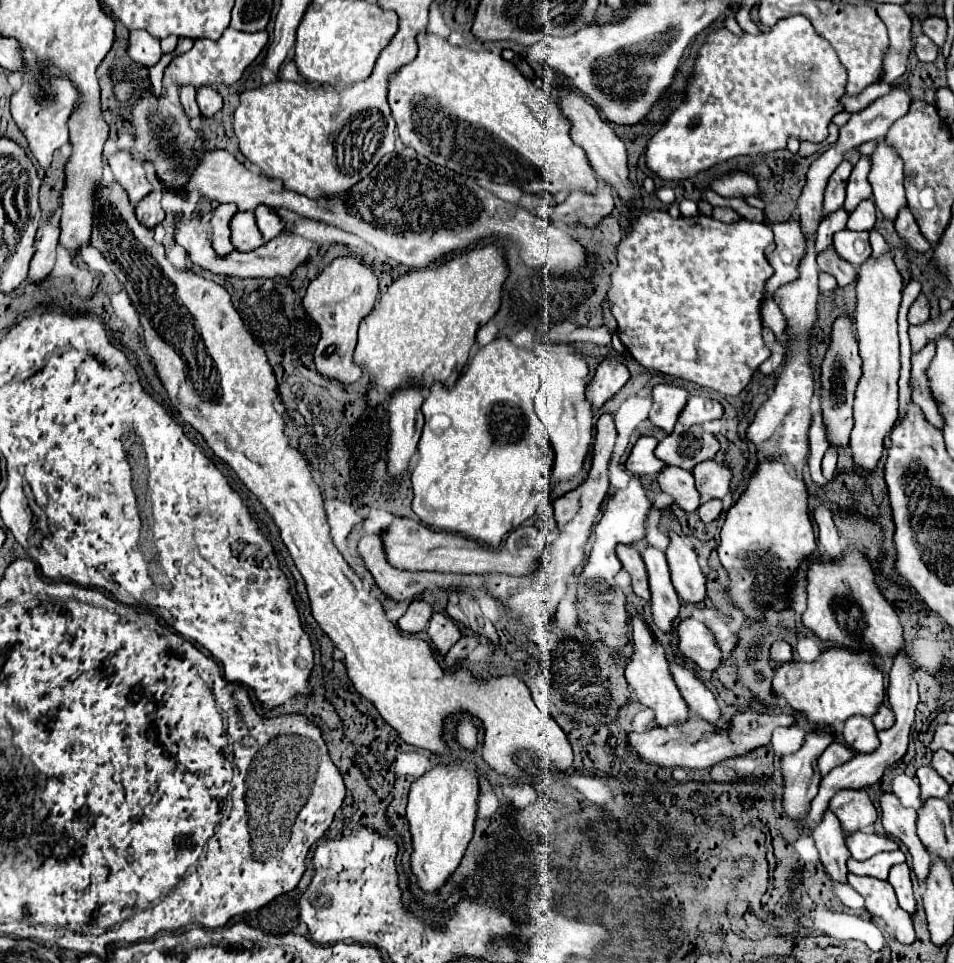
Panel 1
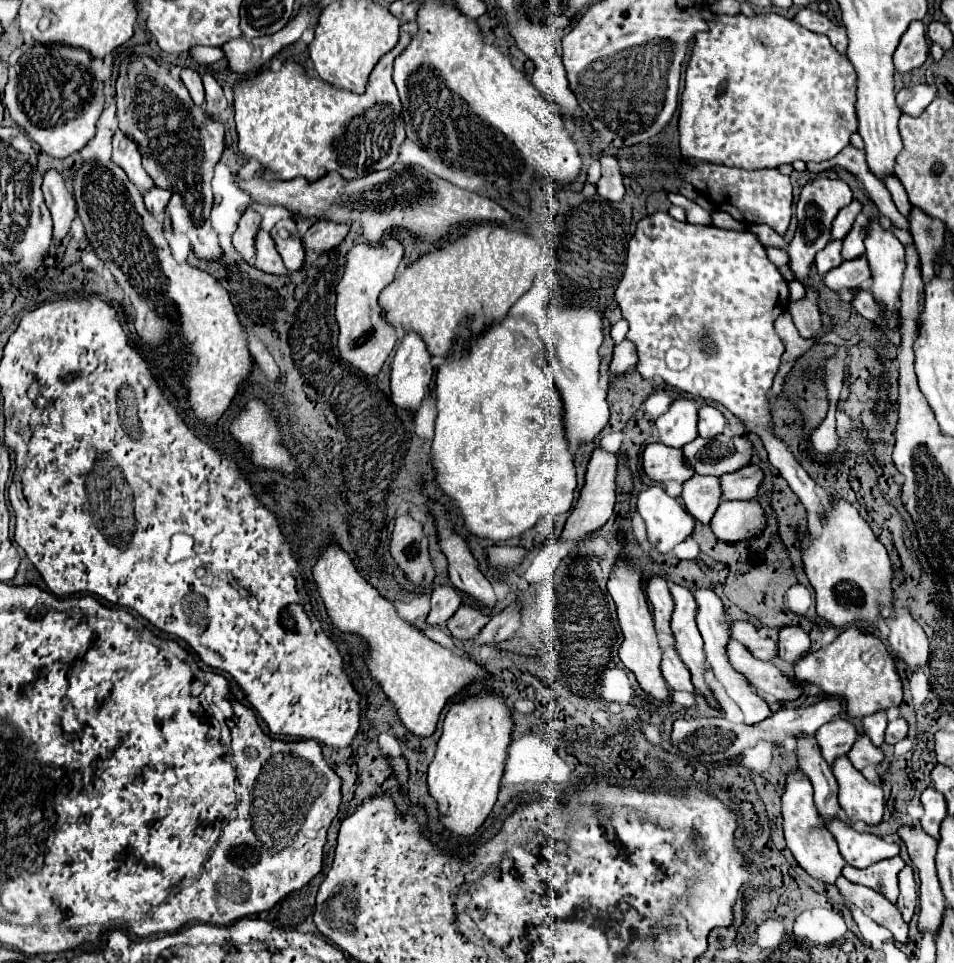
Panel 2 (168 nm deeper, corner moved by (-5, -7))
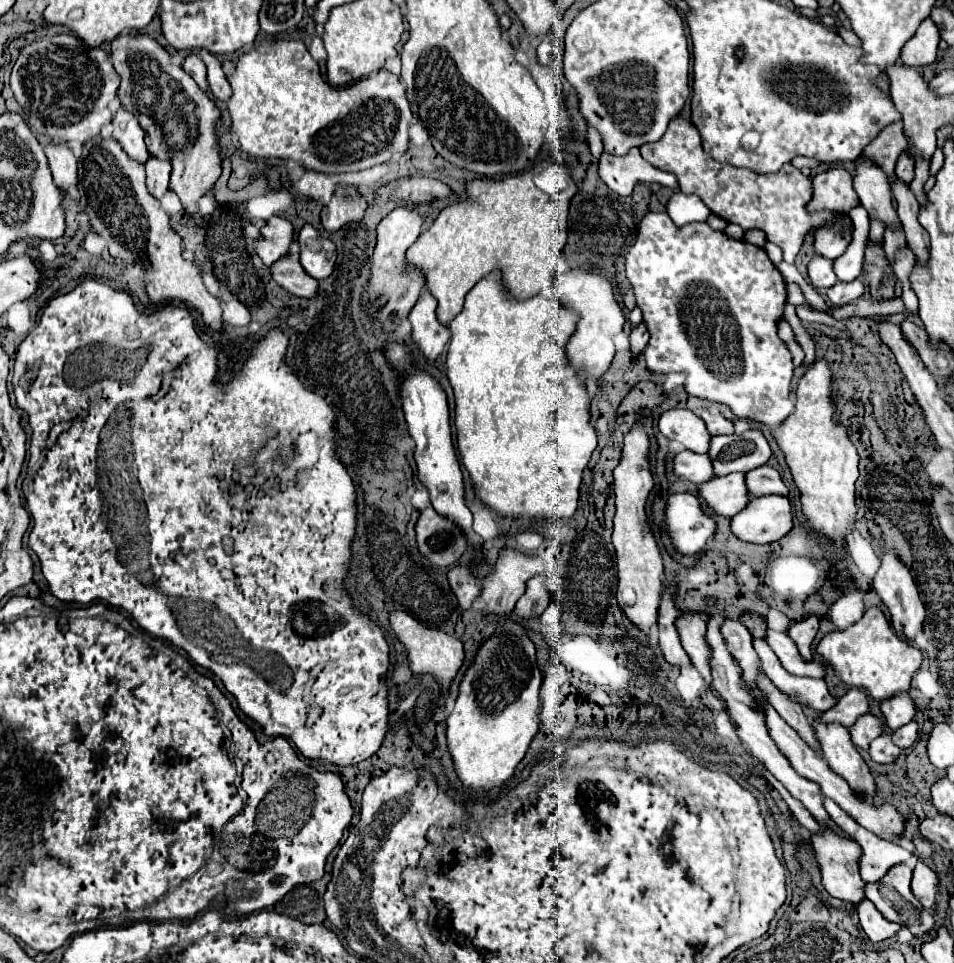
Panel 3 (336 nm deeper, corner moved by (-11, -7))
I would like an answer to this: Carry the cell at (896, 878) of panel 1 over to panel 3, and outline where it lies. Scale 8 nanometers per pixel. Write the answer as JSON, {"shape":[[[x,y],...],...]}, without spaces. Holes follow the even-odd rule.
{"shape":[[[918,861],[916,869],[914,869],[912,891],[914,891],[916,899],[922,901],[924,909],[930,909],[934,905],[936,893],[938,893],[938,875],[928,865],[924,865],[922,861]]]}

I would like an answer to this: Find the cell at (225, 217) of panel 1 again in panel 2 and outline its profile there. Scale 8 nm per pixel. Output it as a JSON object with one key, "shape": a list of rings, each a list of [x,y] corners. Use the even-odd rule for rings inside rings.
{"shape":[[[248,207],[248,209],[242,213],[242,217],[240,217],[240,221],[238,221],[238,227],[236,227],[234,235],[232,235],[232,247],[234,247],[238,253],[242,253],[242,257],[244,257],[246,261],[252,261],[252,255],[254,255],[252,239],[254,239],[254,235],[256,235],[258,227],[260,227],[260,221],[262,221],[262,217],[260,217],[256,211],[252,211],[252,207]]]}

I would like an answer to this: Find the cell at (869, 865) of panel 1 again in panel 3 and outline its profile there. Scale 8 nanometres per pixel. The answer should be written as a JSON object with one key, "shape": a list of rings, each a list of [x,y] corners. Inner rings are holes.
{"shape":[[[902,863],[892,867],[882,881],[866,883],[866,897],[882,911],[884,919],[908,927],[914,937],[926,937],[934,927],[930,925],[928,917],[924,921],[924,907],[914,897],[910,889],[912,881],[912,867]]]}

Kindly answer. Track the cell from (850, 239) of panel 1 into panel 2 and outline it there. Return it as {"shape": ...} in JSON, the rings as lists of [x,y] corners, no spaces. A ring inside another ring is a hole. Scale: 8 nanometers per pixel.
{"shape":[[[864,255],[842,261],[838,267],[824,275],[824,283],[830,289],[856,289],[868,281],[868,263],[864,263]]]}

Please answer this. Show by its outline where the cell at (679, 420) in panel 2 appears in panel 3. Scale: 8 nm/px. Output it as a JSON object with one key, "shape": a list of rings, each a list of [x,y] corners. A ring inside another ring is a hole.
{"shape":[[[670,409],[658,421],[660,431],[672,439],[680,441],[686,449],[694,453],[708,453],[712,435],[706,429],[706,423],[688,409]]]}

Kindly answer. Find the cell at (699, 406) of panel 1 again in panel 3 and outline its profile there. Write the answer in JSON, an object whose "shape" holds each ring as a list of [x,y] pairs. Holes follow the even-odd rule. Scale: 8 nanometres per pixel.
{"shape":[[[704,411],[700,417],[704,419],[704,423],[712,435],[732,435],[734,433],[734,423],[720,413]]]}

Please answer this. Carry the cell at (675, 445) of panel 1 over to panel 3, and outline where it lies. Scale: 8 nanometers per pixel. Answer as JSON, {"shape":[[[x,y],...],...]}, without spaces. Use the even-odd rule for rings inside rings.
{"shape":[[[750,429],[742,435],[714,437],[710,441],[708,455],[714,463],[714,473],[720,477],[734,471],[748,473],[756,467],[766,465],[772,449],[762,431]]]}

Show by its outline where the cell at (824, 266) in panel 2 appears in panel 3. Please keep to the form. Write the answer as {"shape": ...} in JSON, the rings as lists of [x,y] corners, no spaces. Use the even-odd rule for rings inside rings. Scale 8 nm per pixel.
{"shape":[[[814,257],[808,263],[808,279],[816,289],[828,289],[836,283],[834,271],[832,271],[832,261],[830,259],[818,259]]]}

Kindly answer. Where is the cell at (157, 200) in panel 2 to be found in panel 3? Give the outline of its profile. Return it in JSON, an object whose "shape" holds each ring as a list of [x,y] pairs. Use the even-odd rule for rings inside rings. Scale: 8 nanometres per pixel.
{"shape":[[[154,155],[148,157],[146,161],[146,185],[148,185],[148,191],[160,199],[166,189],[168,189],[168,181],[170,181],[170,161],[168,159],[158,159]]]}

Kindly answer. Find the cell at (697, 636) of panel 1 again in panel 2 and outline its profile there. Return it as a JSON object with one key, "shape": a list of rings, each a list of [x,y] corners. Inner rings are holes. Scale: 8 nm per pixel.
{"shape":[[[734,639],[728,641],[726,657],[728,657],[728,663],[738,673],[742,673],[748,679],[748,683],[752,683],[752,687],[756,689],[756,693],[762,699],[766,699],[766,701],[792,701],[796,697],[800,697],[802,687],[798,687],[788,677],[784,677],[776,669],[774,663],[760,661],[760,659],[752,657],[744,649],[744,645],[736,643]]]}

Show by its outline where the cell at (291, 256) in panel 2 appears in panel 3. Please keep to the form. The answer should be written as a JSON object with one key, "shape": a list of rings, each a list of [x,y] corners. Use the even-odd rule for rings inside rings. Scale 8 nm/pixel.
{"shape":[[[312,225],[302,227],[298,241],[302,247],[300,263],[304,271],[314,279],[330,277],[336,265],[336,245],[324,233],[318,233]]]}

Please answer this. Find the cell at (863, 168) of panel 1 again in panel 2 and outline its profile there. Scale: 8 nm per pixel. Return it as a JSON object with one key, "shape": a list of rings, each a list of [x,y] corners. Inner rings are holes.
{"shape":[[[852,201],[850,205],[846,205],[844,209],[840,209],[840,213],[836,215],[834,223],[832,223],[832,239],[844,239],[848,235],[848,231],[854,225],[856,215],[862,213],[862,203],[860,201]]]}

